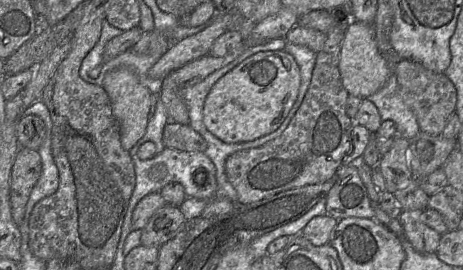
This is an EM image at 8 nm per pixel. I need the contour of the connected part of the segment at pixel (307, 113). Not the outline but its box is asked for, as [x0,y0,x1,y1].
[226,19,355,204]

